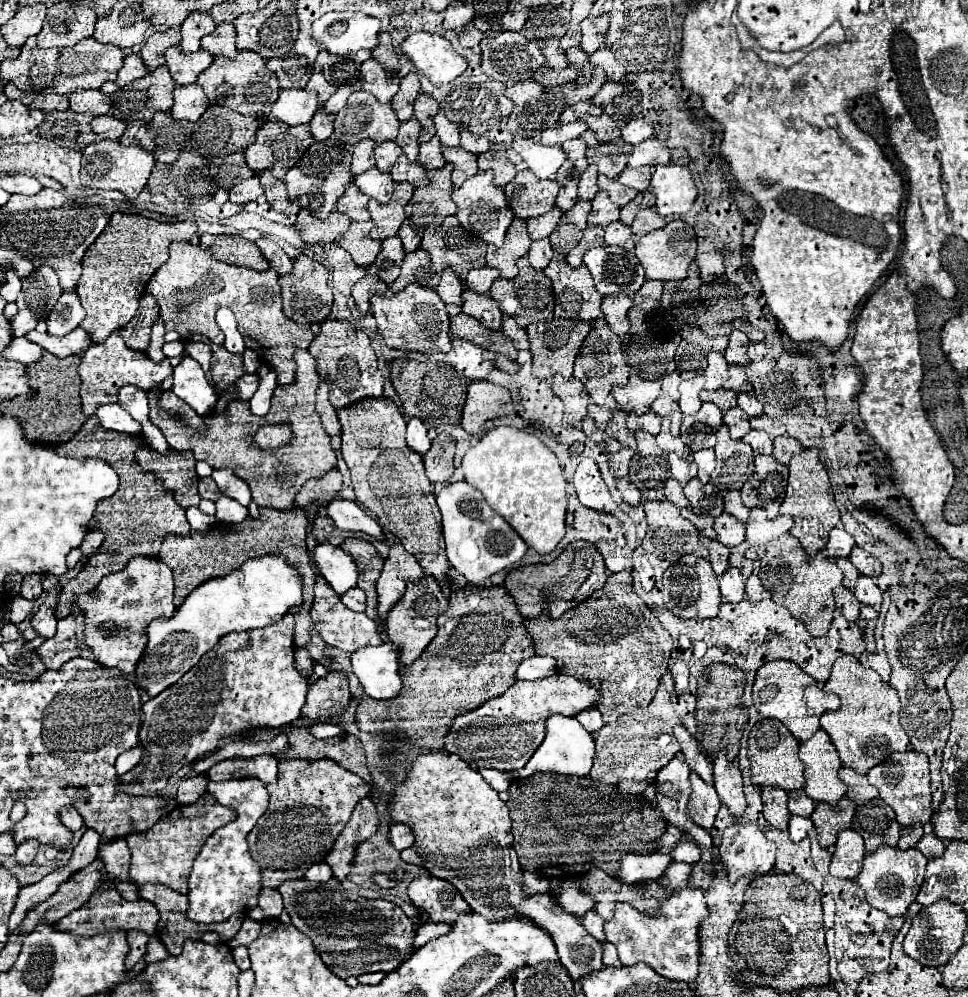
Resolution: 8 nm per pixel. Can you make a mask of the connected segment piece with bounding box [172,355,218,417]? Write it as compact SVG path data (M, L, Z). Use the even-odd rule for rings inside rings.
M184 355L182 361L176 365L172 391L202 417L208 415L218 401L216 393L204 377L200 363L190 355Z

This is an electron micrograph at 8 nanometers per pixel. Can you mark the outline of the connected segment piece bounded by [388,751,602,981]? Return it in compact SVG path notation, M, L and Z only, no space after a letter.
M432 751L432 753L420 753L416 755L408 765L406 779L396 785L396 791L390 795L388 801L388 815L392 823L408 825L414 833L412 847L404 849L400 853L404 863L420 865L428 869L430 875L450 881L464 897L464 901L472 907L474 913L486 917L488 921L500 921L510 919L516 915L528 917L534 925L544 929L558 949L558 957L562 965L574 973L574 981L594 969L602 969L602 949L600 943L584 929L584 925L558 905L554 905L554 899L550 893L536 893L526 895L524 891L524 871L518 863L518 855L512 847L512 831L510 831L510 815L506 803L498 799L498 793L484 781L478 769L468 767L462 759L458 759L452 753L446 751Z

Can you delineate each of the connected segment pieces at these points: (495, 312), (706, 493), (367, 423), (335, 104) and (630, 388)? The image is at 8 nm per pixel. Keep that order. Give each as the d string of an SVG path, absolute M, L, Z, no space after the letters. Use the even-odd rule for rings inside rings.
M464 291L462 293L462 313L476 317L484 327L498 331L502 325L502 311L498 309L498 303L488 295L478 295L474 291Z
M698 477L684 485L684 495L696 515L708 515L716 519L724 511L720 491L712 483L702 483Z
M370 399L338 411L342 423L342 457L352 475L356 499L378 519L382 527L392 531L404 549L412 553L428 575L438 583L446 583L450 563L446 561L440 511L424 475L422 457L406 447L406 419L392 401Z
M344 85L344 87L338 87L332 95L330 95L330 99L324 103L324 111L326 113L336 113L338 109L342 109L344 107L344 103L346 103L346 99L352 95L352 87L348 87L348 85Z
M632 375L628 385L616 385L612 395L616 399L616 403L620 405L618 409L626 411L626 413L636 413L636 415L644 415L646 413L646 405L652 405L652 401L658 397L660 393L660 379L648 383L650 387L646 387L646 381L642 381L640 377Z

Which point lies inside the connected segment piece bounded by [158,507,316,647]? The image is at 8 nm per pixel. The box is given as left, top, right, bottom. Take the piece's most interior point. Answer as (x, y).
(197, 557)

